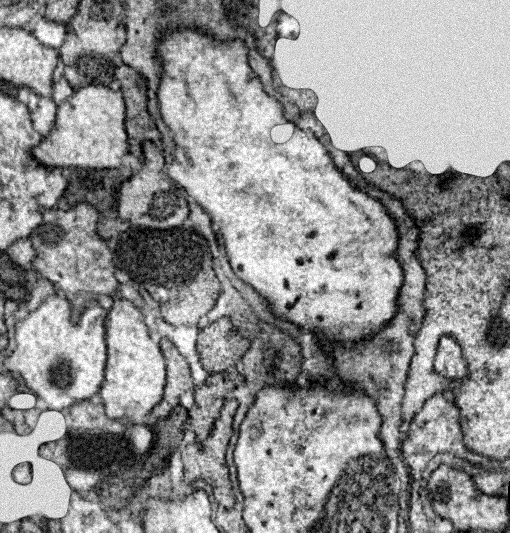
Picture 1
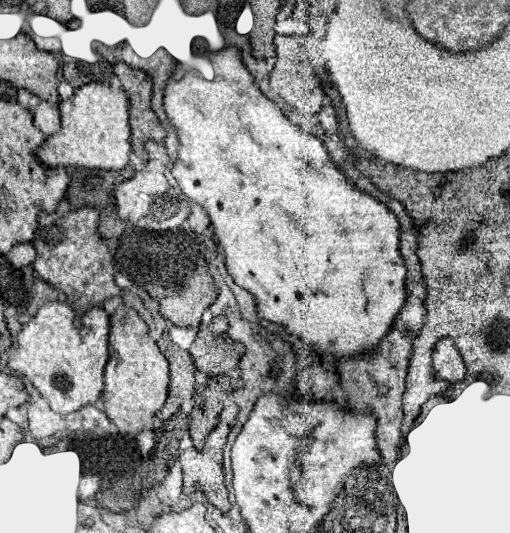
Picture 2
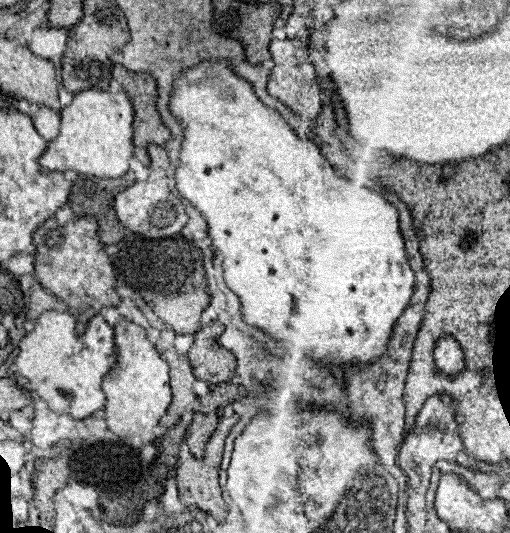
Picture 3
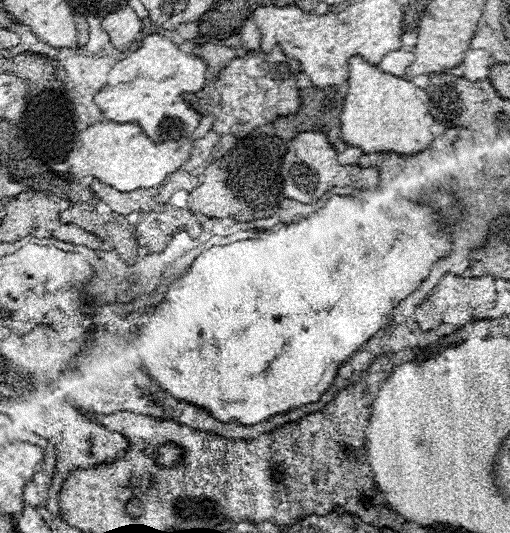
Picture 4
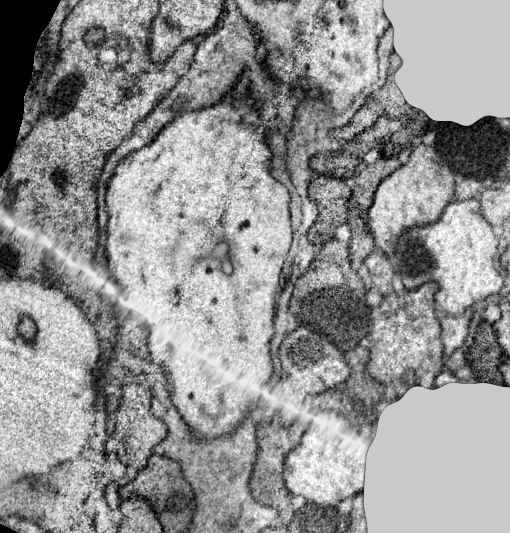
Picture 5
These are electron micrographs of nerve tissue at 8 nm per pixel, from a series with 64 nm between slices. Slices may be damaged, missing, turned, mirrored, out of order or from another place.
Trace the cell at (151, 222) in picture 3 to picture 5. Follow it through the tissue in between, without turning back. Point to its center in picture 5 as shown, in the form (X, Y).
(311, 362)

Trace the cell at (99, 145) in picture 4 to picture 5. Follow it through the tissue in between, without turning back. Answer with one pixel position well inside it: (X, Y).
(418, 192)

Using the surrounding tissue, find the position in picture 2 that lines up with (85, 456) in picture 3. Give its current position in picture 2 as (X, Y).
(86, 451)

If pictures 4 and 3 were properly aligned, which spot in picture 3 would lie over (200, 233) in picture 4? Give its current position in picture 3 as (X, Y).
(217, 320)

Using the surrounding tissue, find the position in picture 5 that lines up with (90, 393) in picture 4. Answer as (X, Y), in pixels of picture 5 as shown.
(211, 53)

